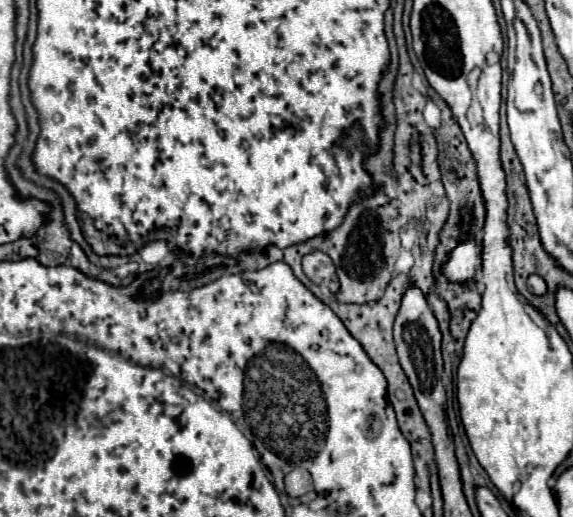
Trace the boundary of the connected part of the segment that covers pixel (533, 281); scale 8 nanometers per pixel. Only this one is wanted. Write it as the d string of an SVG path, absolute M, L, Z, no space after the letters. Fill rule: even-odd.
M531 275L531 277L527 279L527 287L529 287L529 291L531 291L533 295L545 295L545 293L547 293L547 283L545 283L539 275Z

